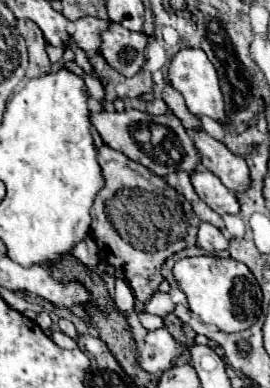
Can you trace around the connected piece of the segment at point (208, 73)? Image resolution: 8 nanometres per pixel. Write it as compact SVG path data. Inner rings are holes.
M182 48L168 70L168 80L172 82L172 86L184 96L186 106L190 110L190 114L194 116L210 116L218 122L228 122L226 110L224 110L224 96L220 90L220 82L218 82L218 74L214 70L214 64L208 60L204 50L194 50L194 48Z

